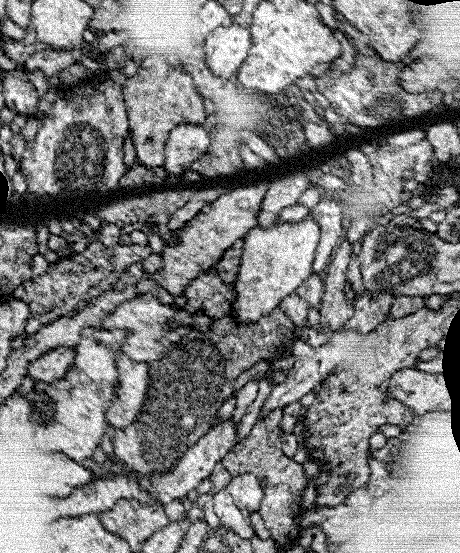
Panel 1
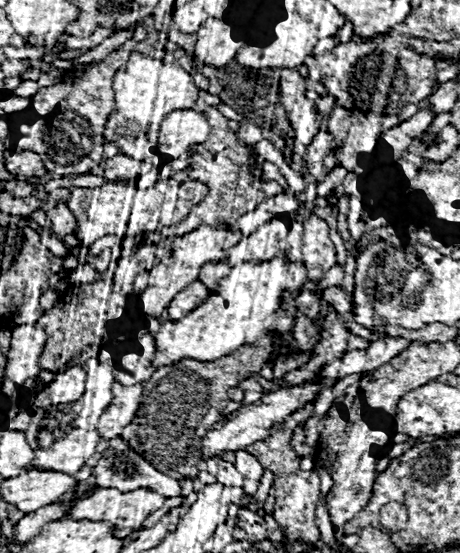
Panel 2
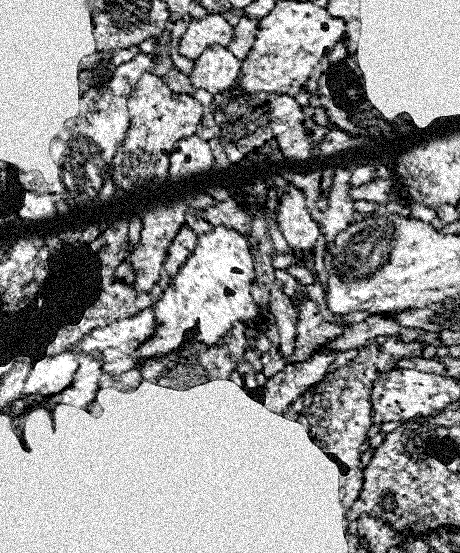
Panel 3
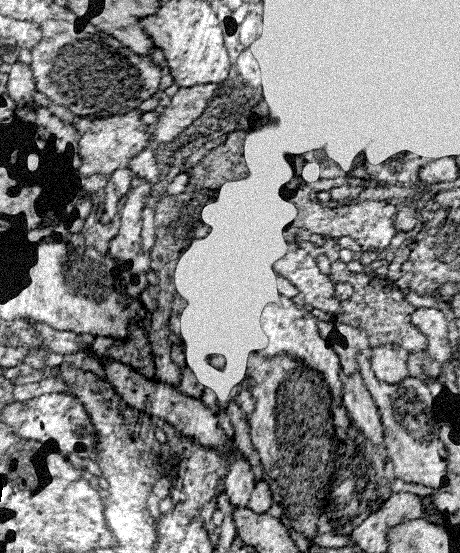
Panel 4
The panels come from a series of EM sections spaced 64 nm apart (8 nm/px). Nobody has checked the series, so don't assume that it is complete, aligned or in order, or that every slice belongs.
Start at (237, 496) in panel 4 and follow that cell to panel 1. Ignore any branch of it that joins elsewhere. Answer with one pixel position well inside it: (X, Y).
(247, 492)

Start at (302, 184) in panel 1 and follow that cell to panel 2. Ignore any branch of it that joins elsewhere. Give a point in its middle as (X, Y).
(264, 245)

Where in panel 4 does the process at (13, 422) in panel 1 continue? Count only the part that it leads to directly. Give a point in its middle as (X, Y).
(459, 455)

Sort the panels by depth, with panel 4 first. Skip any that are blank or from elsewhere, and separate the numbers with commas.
4, 3, 2, 1

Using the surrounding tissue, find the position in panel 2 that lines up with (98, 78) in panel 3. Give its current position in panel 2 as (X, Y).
(80, 64)

